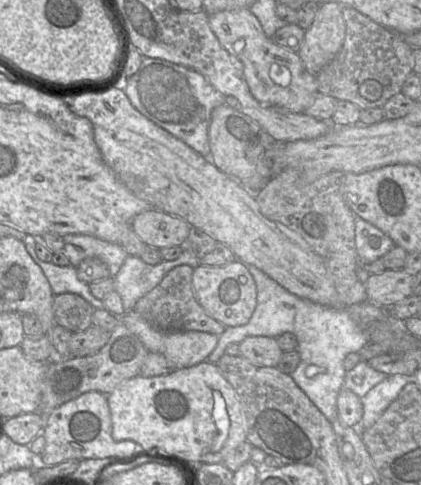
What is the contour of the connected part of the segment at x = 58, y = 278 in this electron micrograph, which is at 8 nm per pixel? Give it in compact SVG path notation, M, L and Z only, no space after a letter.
M27 234L23 242L34 262L43 270L50 283L53 294L75 293L88 301L94 309L105 309L102 300L95 298L91 293L89 284L78 278L75 266L71 264L59 266L53 262L45 262L39 259L35 249L37 240L38 237Z

